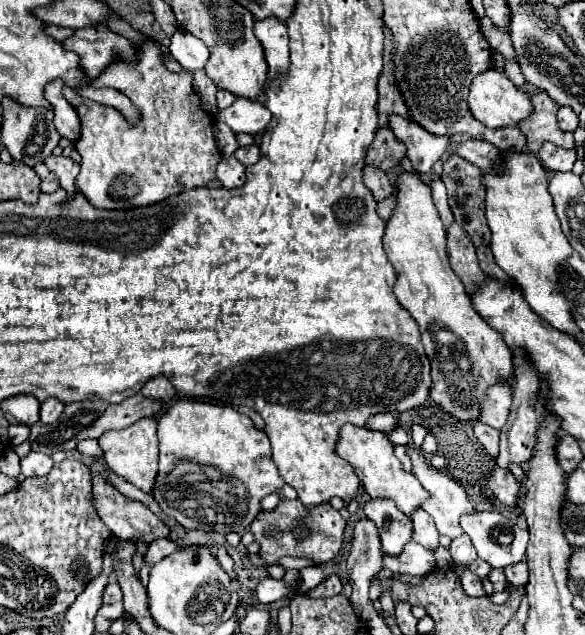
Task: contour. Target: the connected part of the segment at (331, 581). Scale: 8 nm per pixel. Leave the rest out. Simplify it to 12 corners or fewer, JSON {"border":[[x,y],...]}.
{"border":[[328,576],[310,590],[312,598],[330,598],[340,594],[338,576]]}

